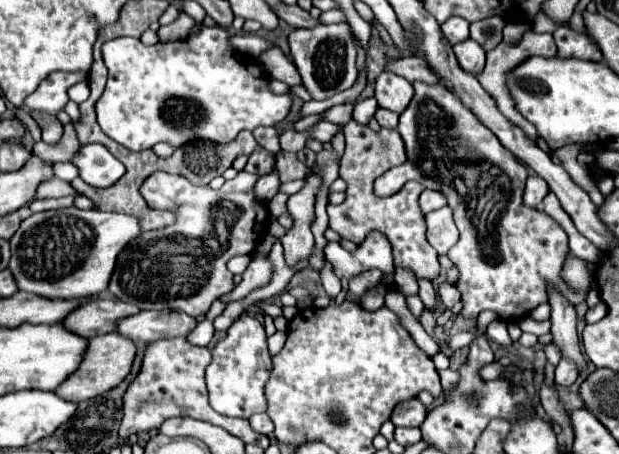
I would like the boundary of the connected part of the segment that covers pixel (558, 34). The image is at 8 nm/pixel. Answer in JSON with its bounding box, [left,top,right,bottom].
[554,26,602,60]

